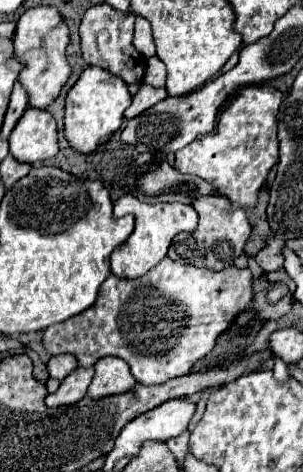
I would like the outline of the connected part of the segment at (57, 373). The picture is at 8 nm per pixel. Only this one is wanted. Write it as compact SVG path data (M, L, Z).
M68 353L64 355L54 355L50 361L48 361L48 373L52 379L58 379L62 381L70 371L74 371L78 365L76 365L76 359Z

